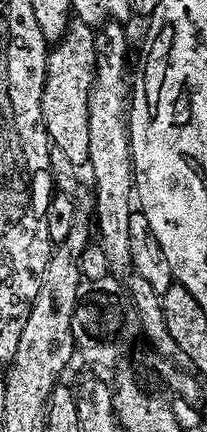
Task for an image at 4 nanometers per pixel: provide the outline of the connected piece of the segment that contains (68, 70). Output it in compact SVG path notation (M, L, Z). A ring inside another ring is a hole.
M71 20L62 40L49 50L46 58L46 82L42 92L42 118L51 146L60 147L77 167L88 162L88 121L90 93L94 89L94 72L98 66L96 33L83 21Z

